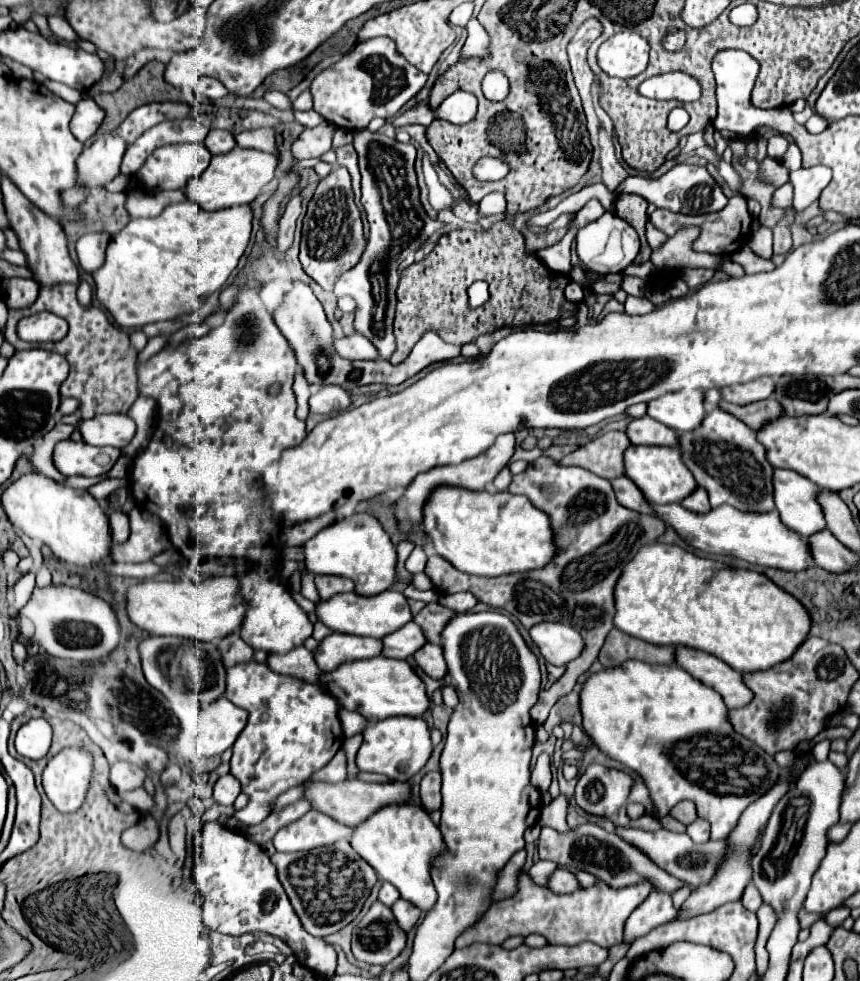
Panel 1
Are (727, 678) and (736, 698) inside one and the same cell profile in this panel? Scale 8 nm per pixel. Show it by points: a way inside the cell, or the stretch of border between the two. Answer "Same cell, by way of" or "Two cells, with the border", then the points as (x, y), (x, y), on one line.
Same cell, by way of (735, 686)

